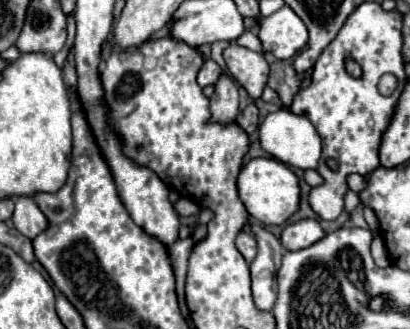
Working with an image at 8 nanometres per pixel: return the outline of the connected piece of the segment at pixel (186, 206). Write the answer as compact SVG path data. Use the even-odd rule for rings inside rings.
M179 198L175 204L175 212L179 216L193 216L193 214L199 214L199 206L193 202L193 200L187 200L187 198Z

